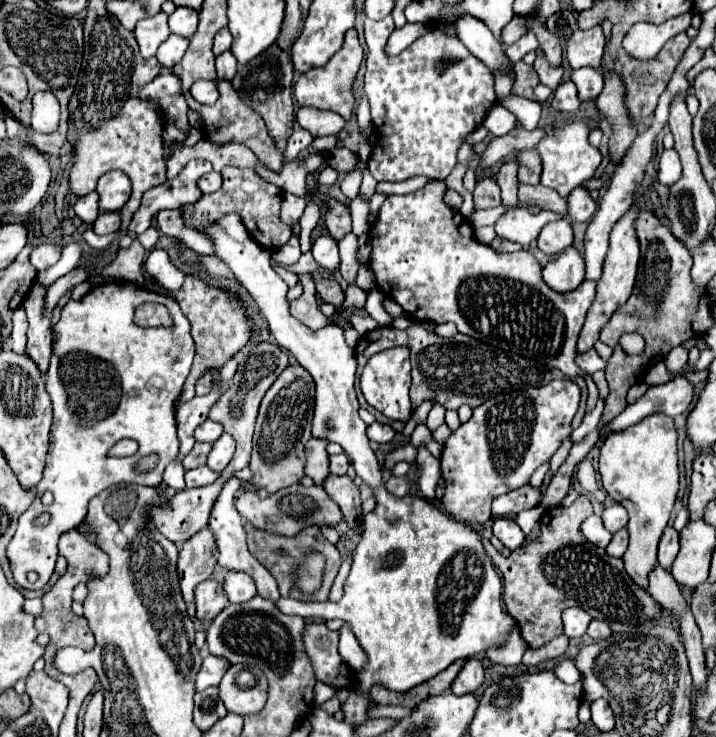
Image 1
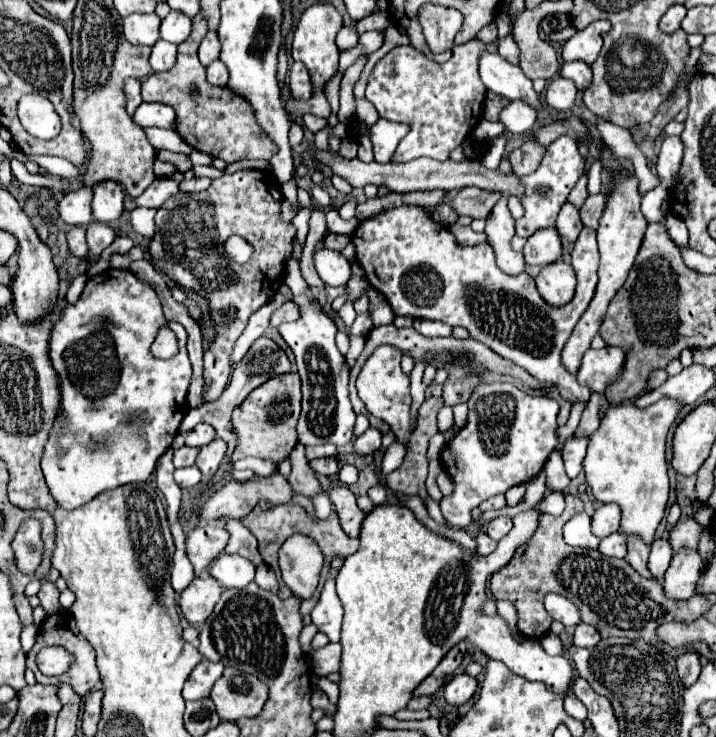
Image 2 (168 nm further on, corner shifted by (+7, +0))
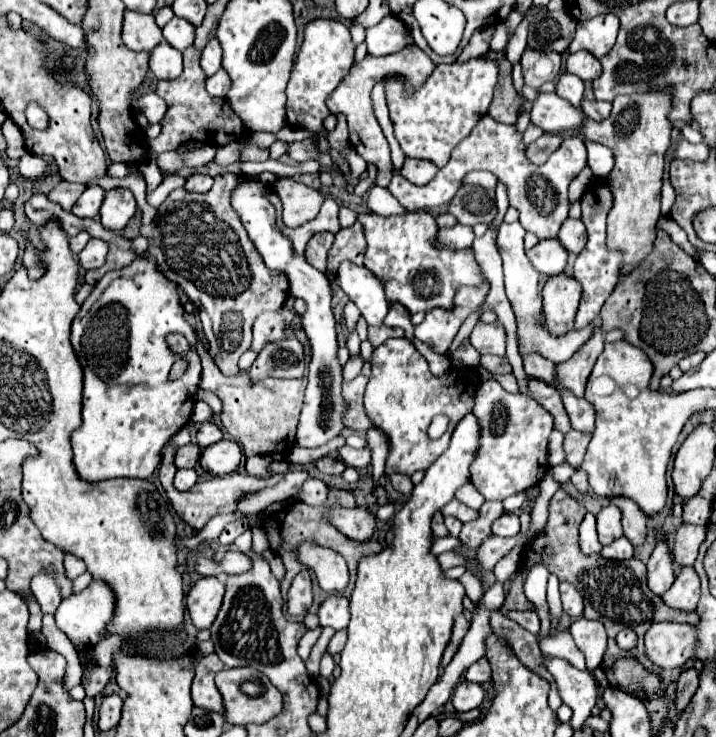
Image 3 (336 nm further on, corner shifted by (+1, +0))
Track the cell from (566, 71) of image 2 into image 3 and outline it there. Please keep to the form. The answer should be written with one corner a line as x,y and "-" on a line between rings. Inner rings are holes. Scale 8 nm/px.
578,51
578,53
570,53
566,61
566,71
572,75
578,75
584,81
592,81
602,73
602,67
600,67
600,61
592,53

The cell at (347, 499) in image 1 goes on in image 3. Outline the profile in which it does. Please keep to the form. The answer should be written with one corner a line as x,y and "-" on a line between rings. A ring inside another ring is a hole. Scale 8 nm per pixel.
336,507
332,511
330,523
342,535
346,535
348,539
354,539
354,541
368,541
376,529
376,517
362,507
356,507
356,509

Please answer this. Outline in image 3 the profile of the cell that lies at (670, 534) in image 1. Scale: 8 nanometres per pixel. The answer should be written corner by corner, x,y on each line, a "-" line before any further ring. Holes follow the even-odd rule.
658,543
650,561
646,563
648,567
648,587
656,595
662,595
670,589
674,583
674,573
672,573
672,563
670,563
670,553
666,543

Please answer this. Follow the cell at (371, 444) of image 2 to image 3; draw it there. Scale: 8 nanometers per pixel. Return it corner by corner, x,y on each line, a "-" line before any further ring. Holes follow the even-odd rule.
344,445
344,447
340,447
338,455
342,457
342,461
348,467
354,467
354,469
362,469
362,467
370,465
370,447
368,445
364,449
352,449
352,447

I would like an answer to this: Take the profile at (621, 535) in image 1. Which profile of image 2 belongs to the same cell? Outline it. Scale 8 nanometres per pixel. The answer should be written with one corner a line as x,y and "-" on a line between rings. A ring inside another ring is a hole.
612,533
600,541
598,549
606,557
626,557
626,537
622,533

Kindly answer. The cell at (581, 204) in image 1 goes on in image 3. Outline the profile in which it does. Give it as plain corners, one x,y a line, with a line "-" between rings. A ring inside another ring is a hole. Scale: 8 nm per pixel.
566,219
560,227
558,233
558,241
562,243
562,247
566,247
568,253
580,253
586,245
586,227
580,219

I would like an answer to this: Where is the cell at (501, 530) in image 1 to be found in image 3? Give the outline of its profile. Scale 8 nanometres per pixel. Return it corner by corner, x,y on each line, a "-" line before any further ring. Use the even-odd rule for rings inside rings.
504,513
502,517
498,517
492,525
492,533
500,535
500,537
512,537
520,533
520,519
518,513

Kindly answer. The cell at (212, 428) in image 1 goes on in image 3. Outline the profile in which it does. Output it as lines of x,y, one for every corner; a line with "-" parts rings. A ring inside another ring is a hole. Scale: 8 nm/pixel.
212,421
202,423
202,425
198,427
198,431
196,431
196,443
198,443
202,449
208,447
208,445
212,445
212,443
218,443
222,437
224,437
224,435
222,435
220,427
218,427
216,423
212,423

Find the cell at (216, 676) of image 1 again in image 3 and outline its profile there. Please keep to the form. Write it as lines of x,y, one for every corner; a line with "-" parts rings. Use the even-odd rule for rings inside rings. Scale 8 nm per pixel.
216,653
202,657
194,667
194,681
192,681
192,701
196,707
216,711
224,715
222,695
214,685
214,675
224,669
224,663
218,659

